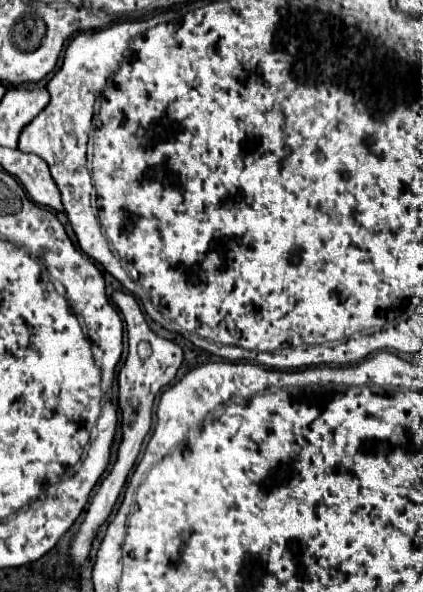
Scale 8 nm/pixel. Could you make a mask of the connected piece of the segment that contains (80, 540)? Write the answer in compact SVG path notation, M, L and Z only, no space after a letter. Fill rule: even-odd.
M115 292L113 302L119 306L119 310L125 318L127 336L129 336L127 338L129 354L127 354L127 360L125 360L125 364L119 372L119 408L121 408L121 414L123 414L123 422L121 422L123 440L121 440L121 446L119 446L119 452L117 452L117 462L113 464L109 476L101 482L97 494L93 496L93 500L87 508L83 524L79 526L77 534L73 536L73 540L69 544L69 566L71 568L79 568L87 560L93 538L97 536L97 532L105 524L105 520L109 518L109 514L111 514L111 510L113 510L113 506L119 498L119 492L125 486L125 480L127 480L127 476L129 476L129 472L131 472L131 468L137 460L141 444L151 430L151 410L153 410L155 394L175 378L175 374L177 374L177 370L183 362L183 350L175 342L165 340L165 338L157 336L155 332L151 332L139 304L135 302L135 298L131 294Z

